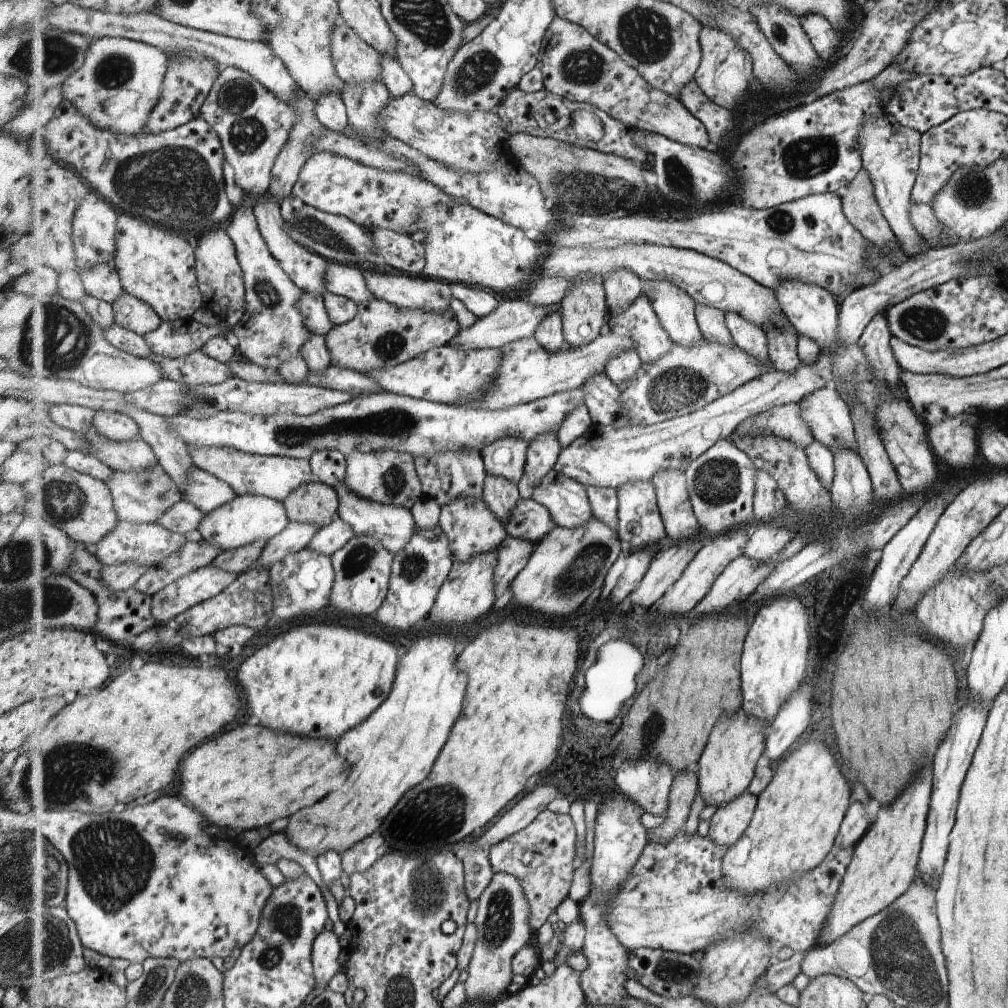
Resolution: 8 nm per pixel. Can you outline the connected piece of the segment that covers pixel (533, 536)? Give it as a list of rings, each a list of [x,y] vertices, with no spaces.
[[[521,499],[513,510],[513,518],[504,526],[511,537],[529,540],[537,546],[557,528],[557,522],[547,506],[534,499]]]

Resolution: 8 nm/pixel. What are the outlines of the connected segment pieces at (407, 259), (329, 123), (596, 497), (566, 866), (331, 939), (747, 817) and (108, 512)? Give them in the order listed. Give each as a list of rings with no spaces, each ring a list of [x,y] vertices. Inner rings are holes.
[[[375,227],[368,228],[368,231],[373,240],[373,246],[375,246],[375,250],[377,250],[377,254],[385,259],[386,264],[393,266],[402,273],[421,276],[421,272],[425,270],[425,246],[423,246],[423,241],[413,241],[410,238],[410,234],[402,235],[390,229]]]
[[[339,92],[321,94],[321,98],[316,102],[316,114],[325,129],[336,133],[347,132],[350,125],[349,114]]]
[[[587,487],[587,495],[593,506],[593,515],[601,522],[619,530],[619,490],[614,487]]]
[[[546,809],[524,830],[501,840],[499,844],[494,844],[489,849],[495,873],[509,872],[521,880],[525,896],[531,904],[531,923],[535,933],[569,897],[576,874],[573,866],[575,842],[577,832],[573,818],[569,814],[554,814]]]
[[[327,927],[324,933],[319,934],[314,944],[312,960],[316,975],[316,988],[328,986],[341,970],[341,952],[345,949],[339,944],[339,936]]]
[[[747,791],[728,805],[718,806],[710,819],[708,837],[717,845],[731,847],[736,844],[749,828],[757,809],[758,796]]]
[[[51,464],[47,477],[49,498],[44,500],[47,500],[49,508],[45,510],[45,515],[65,534],[69,534],[71,539],[92,547],[120,526],[115,500],[106,482],[82,473],[78,474],[77,470],[64,465]]]

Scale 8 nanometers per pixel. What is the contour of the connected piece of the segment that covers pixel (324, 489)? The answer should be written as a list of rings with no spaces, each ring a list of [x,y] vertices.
[[[318,480],[299,486],[284,506],[290,522],[313,524],[321,530],[339,517],[340,495],[335,487]]]

